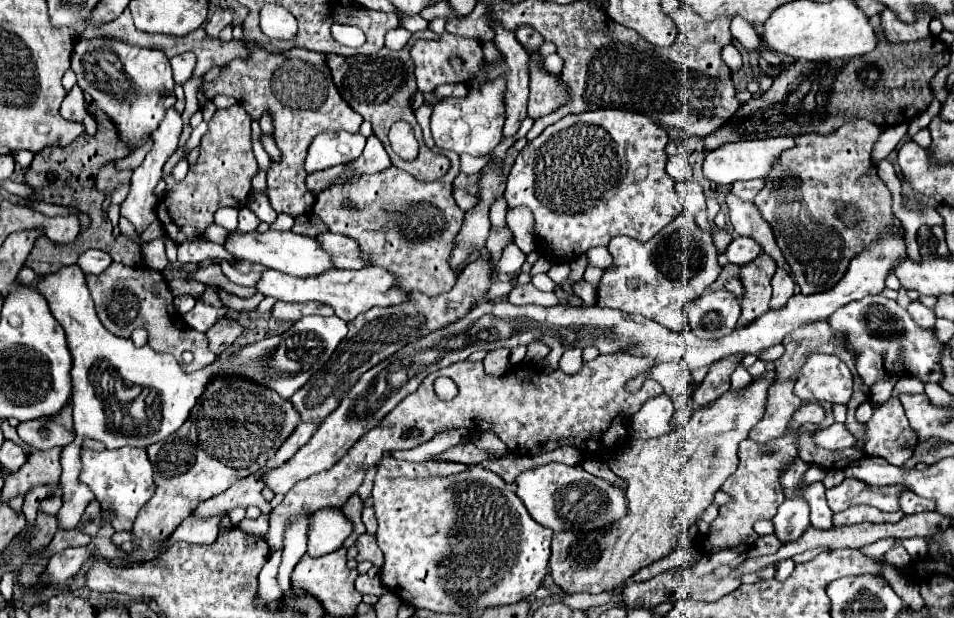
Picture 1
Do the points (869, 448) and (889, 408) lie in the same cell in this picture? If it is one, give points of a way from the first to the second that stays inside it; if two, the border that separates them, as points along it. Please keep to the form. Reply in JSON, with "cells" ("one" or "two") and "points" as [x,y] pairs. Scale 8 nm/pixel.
{"cells":"one","points":[[881,428]]}

